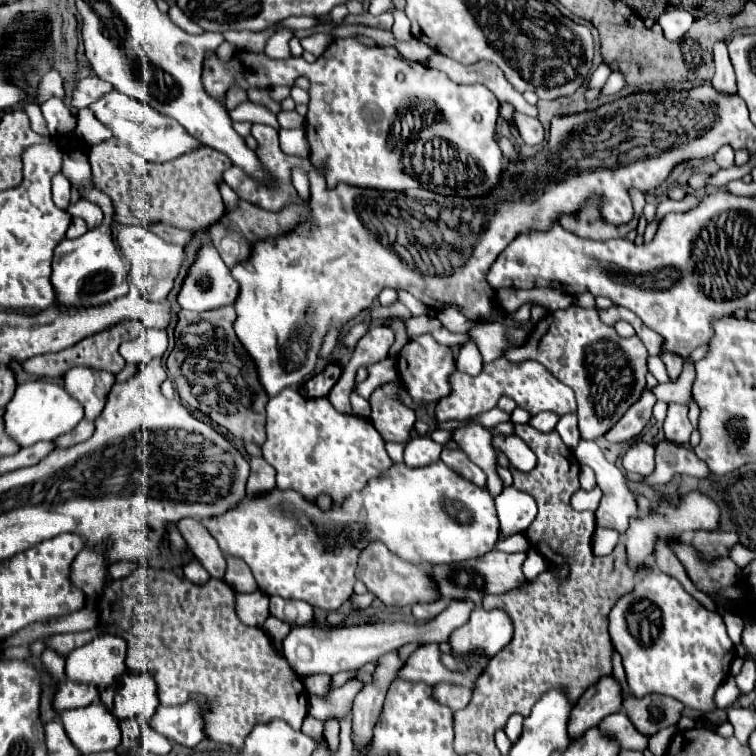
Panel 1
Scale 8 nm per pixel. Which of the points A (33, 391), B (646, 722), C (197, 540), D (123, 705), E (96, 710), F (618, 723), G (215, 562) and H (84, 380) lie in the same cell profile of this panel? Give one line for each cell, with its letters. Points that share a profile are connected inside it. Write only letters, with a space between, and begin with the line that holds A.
A
B
C G
D
E
F
H

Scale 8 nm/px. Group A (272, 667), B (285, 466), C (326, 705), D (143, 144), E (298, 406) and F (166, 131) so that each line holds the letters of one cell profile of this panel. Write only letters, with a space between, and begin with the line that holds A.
A
B E
C
D F

